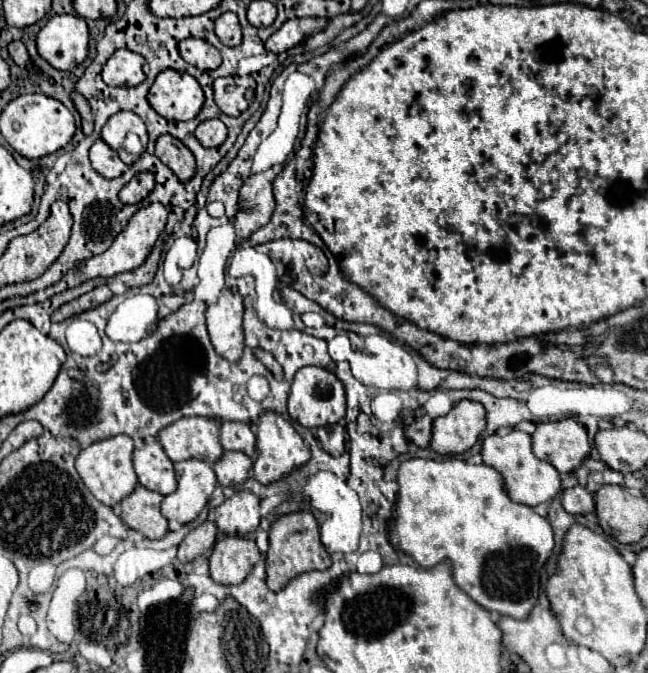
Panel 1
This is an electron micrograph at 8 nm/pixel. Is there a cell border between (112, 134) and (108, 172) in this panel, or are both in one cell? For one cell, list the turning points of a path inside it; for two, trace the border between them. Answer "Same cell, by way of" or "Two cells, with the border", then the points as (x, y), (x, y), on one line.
Two cells, with the border (101, 138), (111, 148), (113, 148), (115, 152), (117, 152), (119, 158), (121, 158), (121, 160), (123, 160), (125, 164), (130, 165)

